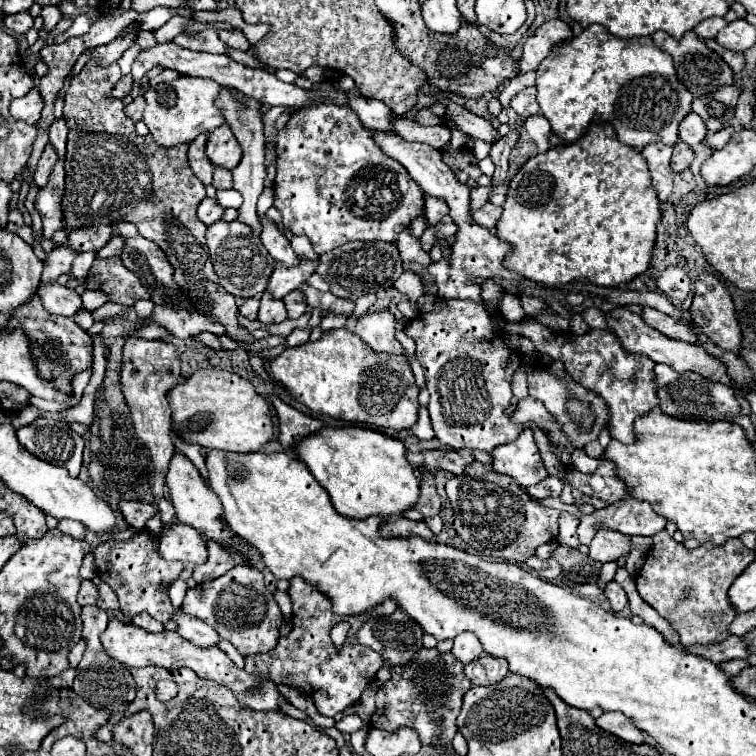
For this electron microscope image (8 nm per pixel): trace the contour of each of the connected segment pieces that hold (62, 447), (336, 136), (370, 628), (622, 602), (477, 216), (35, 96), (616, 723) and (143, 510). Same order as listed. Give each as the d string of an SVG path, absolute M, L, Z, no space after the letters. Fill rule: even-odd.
M40 417L34 423L16 431L18 441L38 459L66 467L72 477L78 477L82 467L84 439L66 423L52 417Z
M316 105L294 111L284 129L278 131L276 155L274 207L280 211L282 225L294 235L306 235L318 255L348 241L394 241L424 211L424 191L410 179L404 165L382 153L370 131L346 105Z
M402 609L388 617L370 617L358 629L358 641L378 651L392 665L408 663L422 647L422 629Z
M608 581L608 583L606 583L604 595L606 595L608 601L612 603L612 609L614 609L614 611L622 611L622 609L626 607L626 603L628 603L624 589L622 589L616 581Z
M486 203L486 205L480 207L472 217L474 217L474 221L476 221L478 225L494 231L496 221L500 219L500 215L502 215L502 207L496 207L496 205L492 205L492 203Z
M34 87L28 95L24 95L20 99L12 99L12 103L10 103L10 115L14 119L30 123L30 125L38 123L42 109L44 109L44 101L38 93L38 87Z
M602 713L596 719L596 725L628 743L644 743L644 733L638 731L638 727L634 727L634 723L622 713Z
M120 501L120 511L134 529L142 529L150 517L156 515L156 507L140 501Z

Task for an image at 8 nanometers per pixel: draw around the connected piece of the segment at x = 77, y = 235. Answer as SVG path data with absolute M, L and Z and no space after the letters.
M90 225L90 227L78 227L68 233L70 247L76 251L98 251L104 247L104 243L112 237L110 225Z

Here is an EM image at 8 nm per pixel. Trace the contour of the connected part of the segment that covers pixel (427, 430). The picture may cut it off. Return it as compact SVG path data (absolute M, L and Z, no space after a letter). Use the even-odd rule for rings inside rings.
M420 407L420 411L418 411L418 423L416 423L414 435L420 437L420 439L432 439L434 437L434 431L432 431L428 409L426 407Z

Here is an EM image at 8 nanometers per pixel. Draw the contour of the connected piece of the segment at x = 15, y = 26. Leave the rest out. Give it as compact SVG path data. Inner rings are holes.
M22 11L18 15L4 15L4 25L8 29L12 29L14 33L24 35L34 25L34 19L32 19L32 15L28 11Z

